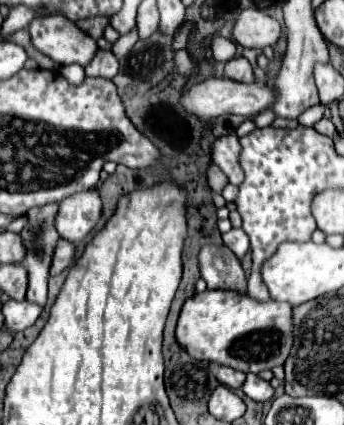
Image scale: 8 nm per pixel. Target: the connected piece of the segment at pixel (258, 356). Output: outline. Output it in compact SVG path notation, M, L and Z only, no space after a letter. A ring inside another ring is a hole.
M215 289L195 293L185 301L177 331L177 341L187 349L193 359L215 361L239 369L243 373L261 373L283 365L293 347L293 307L289 303L257 301L249 293Z

